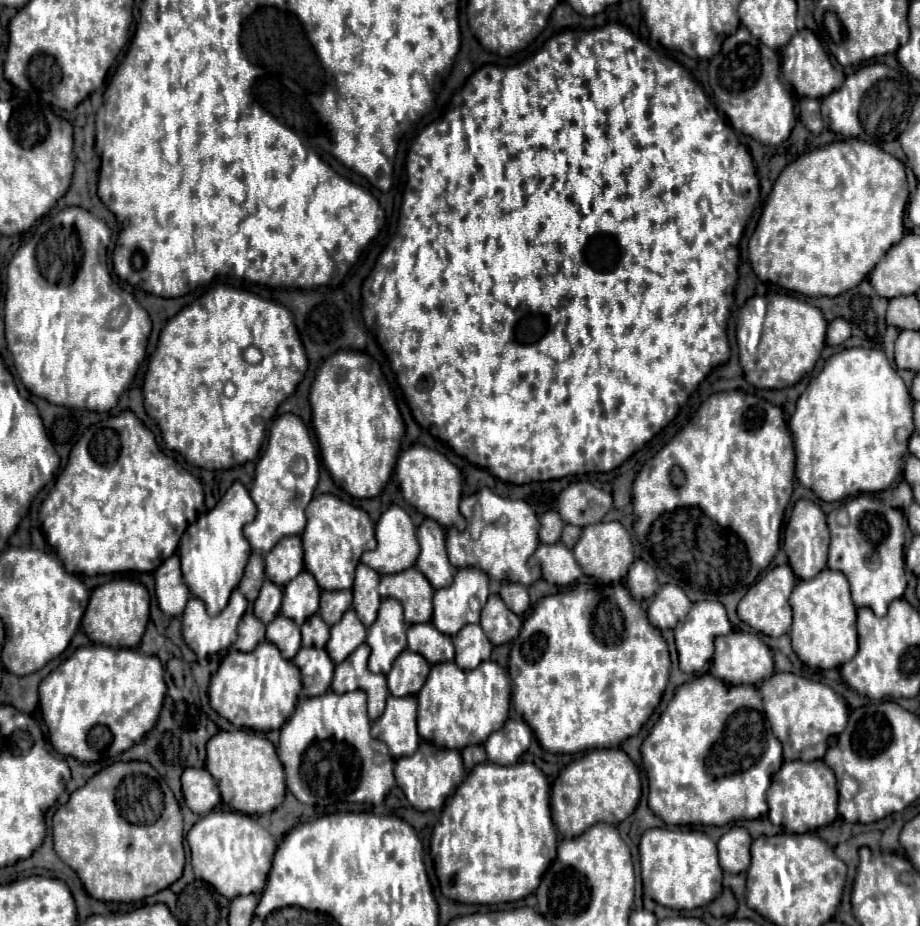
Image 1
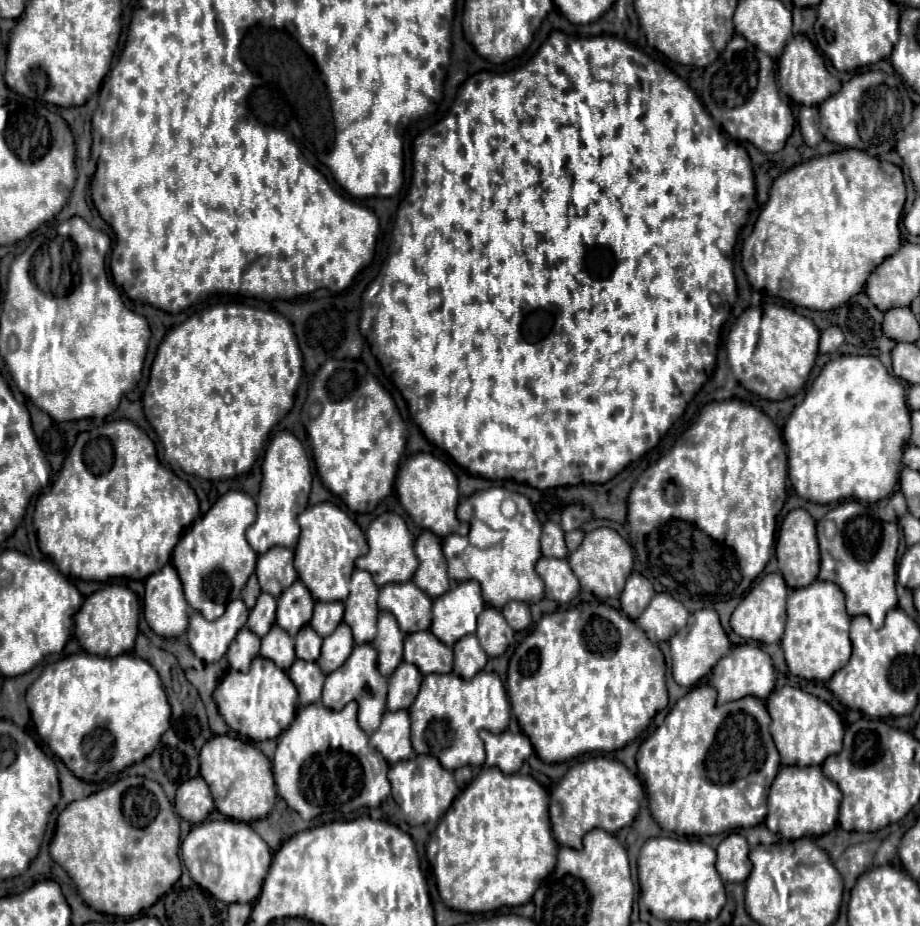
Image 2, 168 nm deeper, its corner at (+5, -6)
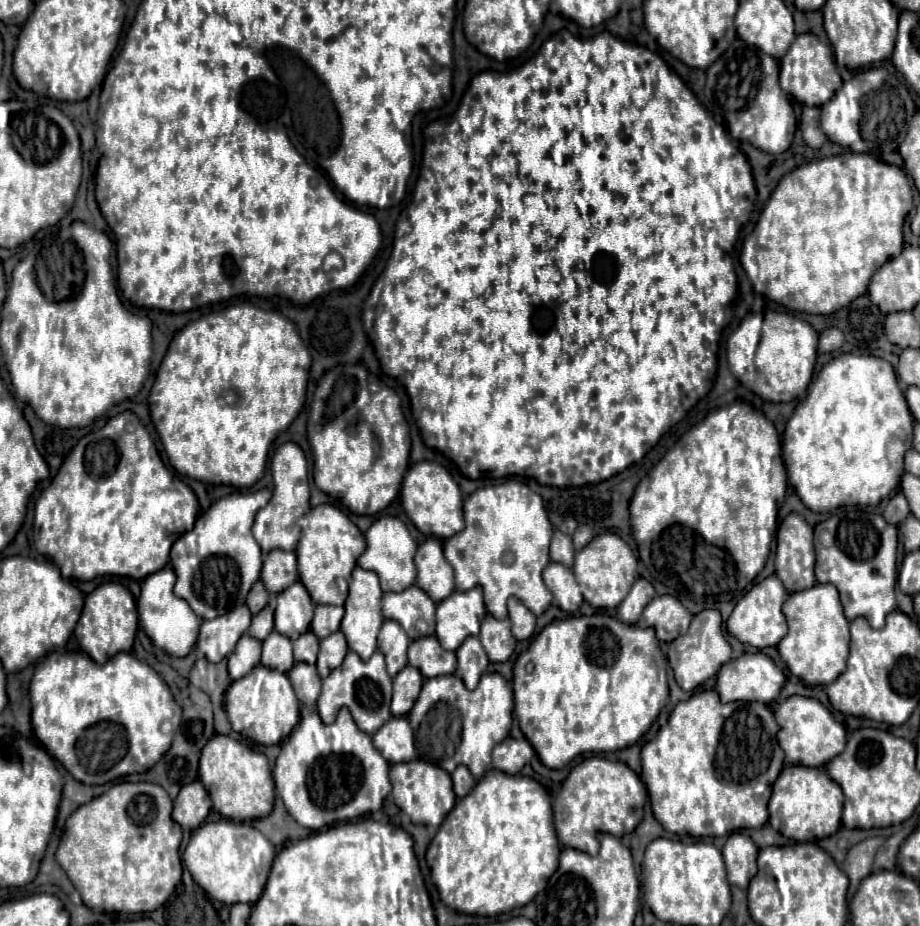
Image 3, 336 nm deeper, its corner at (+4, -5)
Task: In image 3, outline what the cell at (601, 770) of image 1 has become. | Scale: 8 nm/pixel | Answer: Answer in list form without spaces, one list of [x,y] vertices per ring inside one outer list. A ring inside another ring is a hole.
[[[587,757],[571,769],[553,801],[557,837],[565,847],[595,855],[599,853],[597,833],[603,831],[615,837],[631,833],[643,819],[645,799],[647,789],[643,781],[625,763],[609,761],[605,757]]]

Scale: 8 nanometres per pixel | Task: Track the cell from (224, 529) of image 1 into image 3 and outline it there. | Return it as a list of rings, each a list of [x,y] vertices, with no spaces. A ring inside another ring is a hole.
[[[261,489],[255,493],[231,493],[227,497],[221,497],[195,521],[195,527],[191,531],[183,533],[183,537],[179,537],[175,541],[175,545],[171,547],[171,567],[175,569],[175,575],[177,575],[175,595],[185,599],[197,617],[215,619],[215,617],[231,611],[233,607],[239,607],[245,603],[245,597],[247,597],[251,585],[259,579],[261,563],[263,563],[261,549],[251,535],[251,525],[253,525],[255,513],[263,505],[267,505],[269,499],[271,499],[269,489]]]

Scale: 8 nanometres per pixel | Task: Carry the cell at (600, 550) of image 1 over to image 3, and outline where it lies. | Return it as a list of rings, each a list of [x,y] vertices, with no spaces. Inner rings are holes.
[[[601,533],[593,537],[591,543],[587,543],[585,549],[581,549],[575,555],[575,565],[573,565],[575,579],[579,581],[583,599],[591,607],[605,607],[613,609],[619,607],[623,597],[629,593],[631,585],[635,583],[637,577],[637,559],[631,551],[631,547],[615,533]]]

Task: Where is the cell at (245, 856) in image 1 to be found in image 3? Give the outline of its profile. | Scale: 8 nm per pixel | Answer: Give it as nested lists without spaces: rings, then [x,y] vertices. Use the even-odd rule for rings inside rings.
[[[229,819],[205,823],[193,831],[189,845],[183,851],[184,866],[191,871],[195,883],[199,883],[211,899],[221,903],[249,903],[253,905],[267,883],[269,869],[275,857],[275,847],[255,827],[235,823]]]

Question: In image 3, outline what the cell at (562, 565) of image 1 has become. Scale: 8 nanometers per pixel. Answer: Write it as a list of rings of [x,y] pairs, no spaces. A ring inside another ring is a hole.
[[[549,563],[543,571],[543,581],[553,593],[553,605],[561,607],[567,613],[575,613],[579,609],[583,597],[575,575],[569,567],[561,563]]]

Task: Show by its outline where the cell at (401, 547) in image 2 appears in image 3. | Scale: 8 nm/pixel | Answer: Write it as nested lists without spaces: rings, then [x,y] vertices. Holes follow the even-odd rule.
[[[381,517],[377,519],[369,531],[365,533],[367,539],[367,549],[365,553],[359,557],[357,565],[369,571],[375,571],[379,575],[379,583],[381,589],[407,589],[407,585],[415,583],[415,565],[413,565],[413,557],[415,557],[415,549],[417,543],[411,537],[409,529],[405,527],[405,523],[397,517]]]

